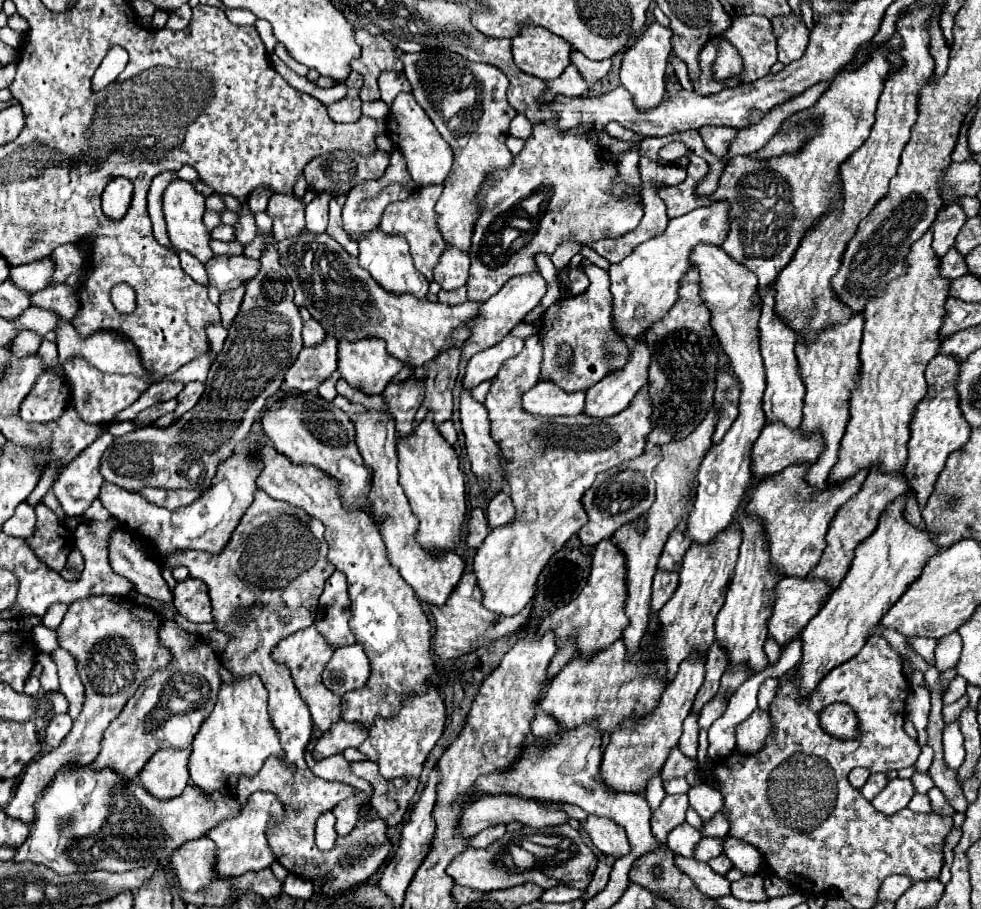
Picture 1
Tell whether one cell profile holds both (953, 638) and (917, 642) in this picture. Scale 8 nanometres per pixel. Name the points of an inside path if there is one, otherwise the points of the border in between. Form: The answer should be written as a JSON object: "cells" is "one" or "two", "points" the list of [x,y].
{"cells":"two","points":[[935,667],[934,654],[936,650],[937,640]]}

